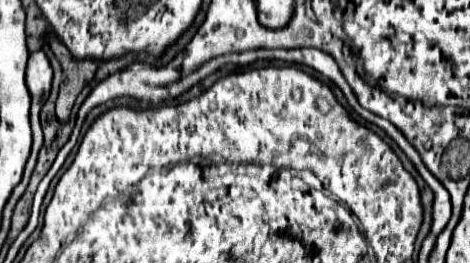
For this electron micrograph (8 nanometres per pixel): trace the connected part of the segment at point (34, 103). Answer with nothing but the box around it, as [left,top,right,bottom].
[27,51,51,141]

